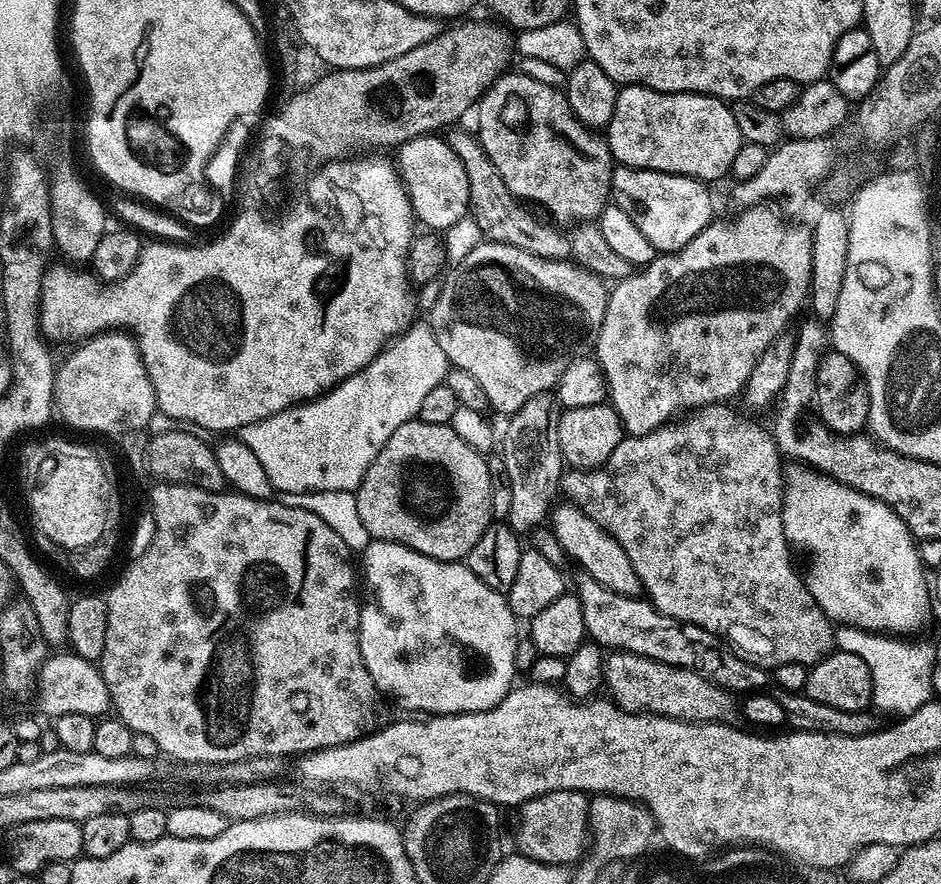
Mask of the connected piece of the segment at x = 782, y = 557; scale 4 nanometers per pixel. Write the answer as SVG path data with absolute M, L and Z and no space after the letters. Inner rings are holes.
M727 403L714 404L708 408L699 409L695 414L689 415L679 422L669 422L663 428L655 428L645 436L625 435L624 440L618 442L614 454L610 454L610 458L602 467L569 471L563 477L562 488L564 492L568 491L569 496L567 497L576 507L582 509L590 518L594 518L594 522L598 522L598 526L605 528L620 543L622 550L626 550L626 558L630 558L630 562L634 566L636 577L640 579L641 589L659 612L675 620L681 620L684 624L702 626L702 630L720 637L721 641L731 645L745 660L760 668L774 670L786 662L798 662L811 666L819 662L821 656L826 656L833 651L834 624L820 609L818 602L814 602L797 565L796 568L792 565L794 556L789 549L782 522L782 510L784 509L782 480L780 484L782 456L767 427L763 428L760 424L750 424L746 420L738 420L728 407Z

